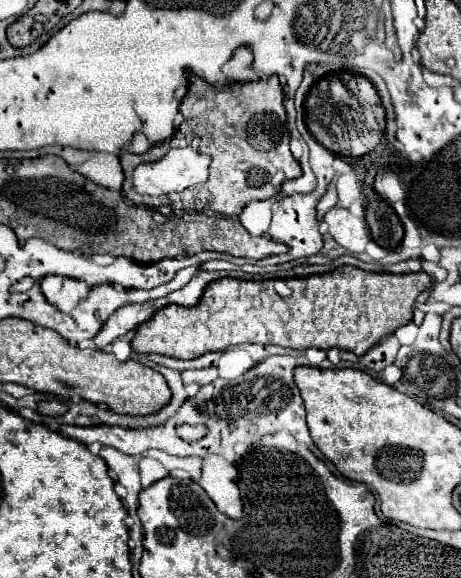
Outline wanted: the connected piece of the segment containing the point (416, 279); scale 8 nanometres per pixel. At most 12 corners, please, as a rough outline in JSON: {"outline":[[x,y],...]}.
{"outline":[[425,272],[221,278],[137,328],[179,360],[255,342],[363,356],[413,318]]}

